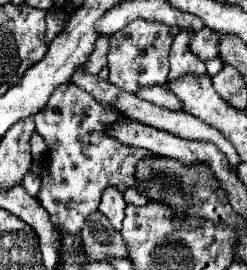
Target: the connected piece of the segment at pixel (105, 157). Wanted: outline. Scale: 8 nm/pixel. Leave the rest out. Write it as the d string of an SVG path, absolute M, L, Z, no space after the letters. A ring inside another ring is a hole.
M61 84L61 88L57 88L53 92L53 96L49 98L49 104L37 112L35 116L35 130L43 136L45 144L47 144L47 162L45 162L45 172L41 174L41 188L37 194L37 200L41 202L41 206L49 212L53 226L57 226L61 232L67 234L79 234L83 228L85 218L97 210L101 196L105 192L105 188L113 186L119 192L125 192L127 188L137 184L137 160L145 160L145 156L153 154L149 150L143 148L133 148L133 146L125 146L125 144L109 144L109 136L107 130L119 122L123 116L117 116L117 112L113 112L113 108L109 108L109 104L101 104L97 100L93 100L93 96L89 96L89 92L77 88L75 84Z

